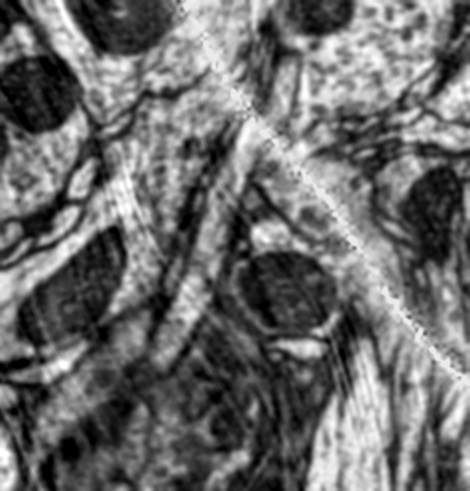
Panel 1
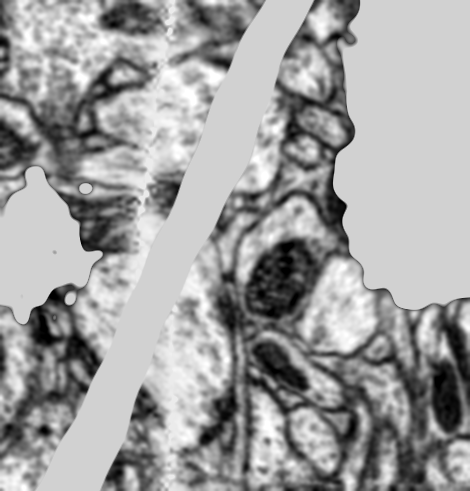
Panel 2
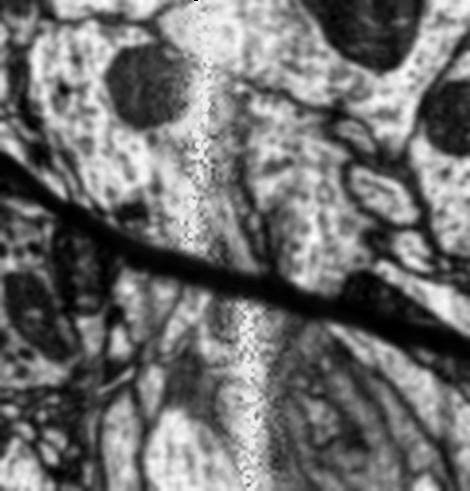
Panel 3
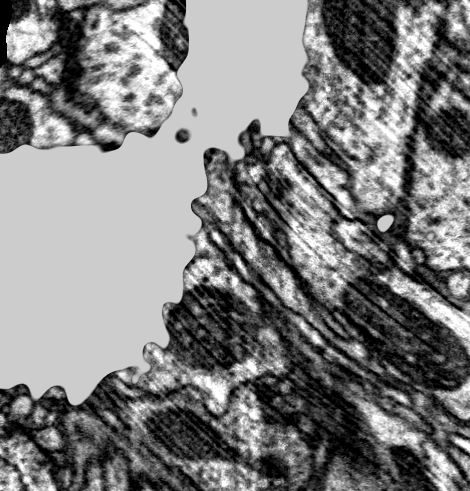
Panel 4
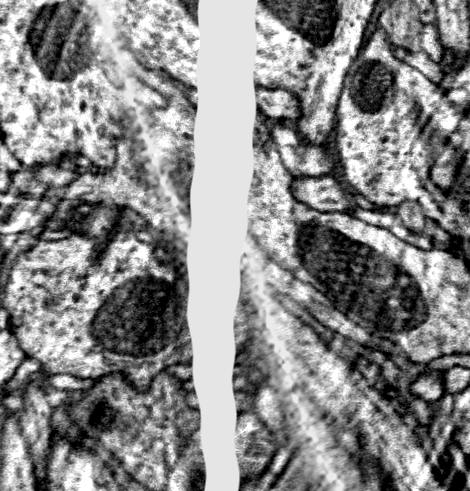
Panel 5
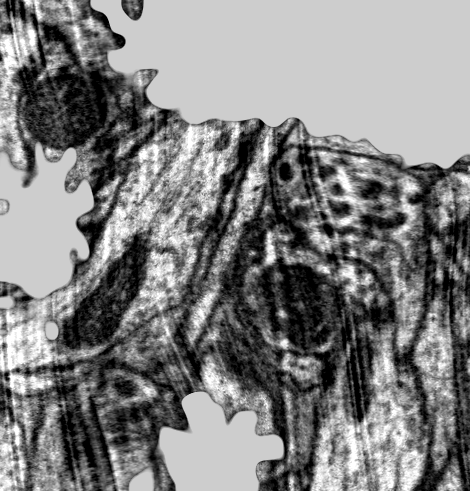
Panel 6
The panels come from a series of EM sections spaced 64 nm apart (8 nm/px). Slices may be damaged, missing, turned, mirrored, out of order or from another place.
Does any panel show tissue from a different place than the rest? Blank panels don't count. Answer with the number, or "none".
2

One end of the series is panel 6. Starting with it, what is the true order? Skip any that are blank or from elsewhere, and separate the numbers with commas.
6, 1, 3, 5, 4

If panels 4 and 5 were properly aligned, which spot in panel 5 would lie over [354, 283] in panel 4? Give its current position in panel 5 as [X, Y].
[308, 233]

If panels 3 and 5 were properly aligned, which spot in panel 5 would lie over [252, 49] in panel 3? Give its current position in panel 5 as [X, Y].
[132, 20]

